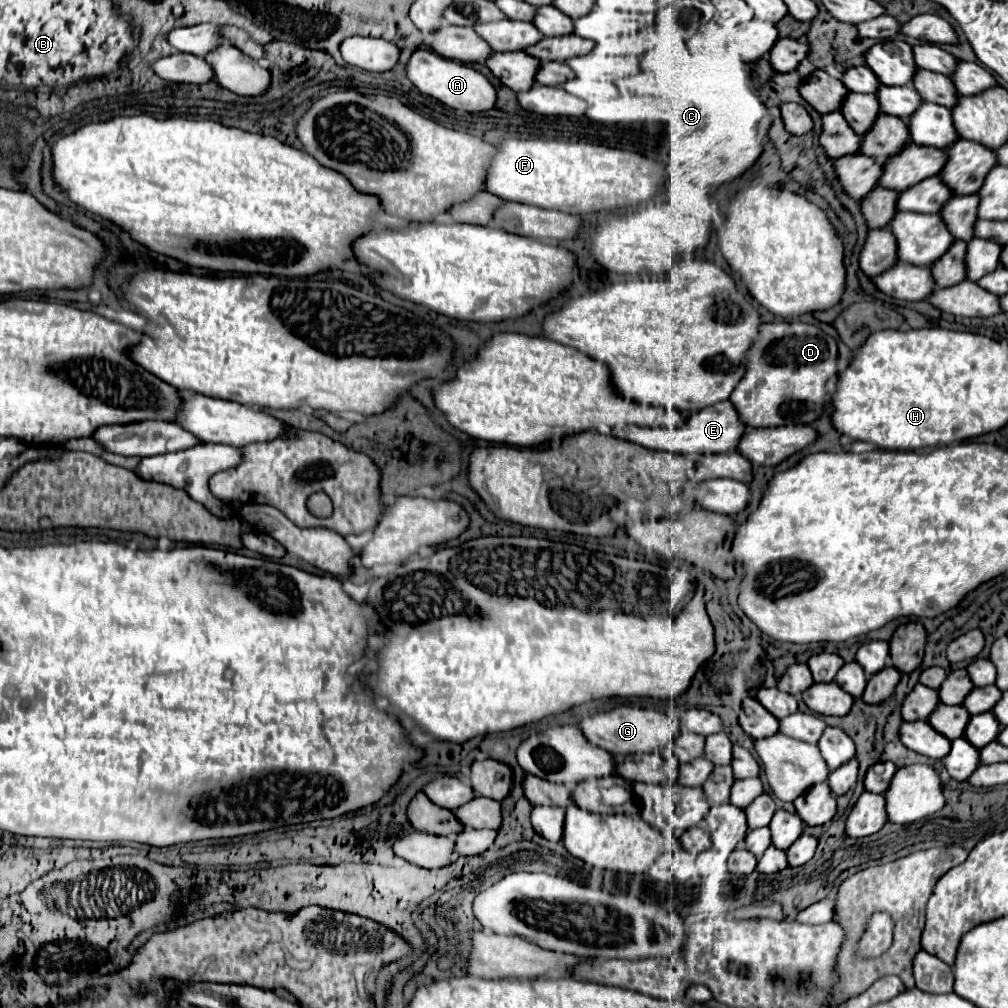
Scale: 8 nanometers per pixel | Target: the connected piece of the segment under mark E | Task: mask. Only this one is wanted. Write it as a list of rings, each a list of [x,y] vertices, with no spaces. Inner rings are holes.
[[[721,401],[717,405],[699,409],[697,413],[689,415],[683,421],[683,425],[679,425],[677,429],[623,425],[623,427],[617,427],[611,435],[617,439],[633,441],[633,443],[637,443],[645,449],[653,449],[653,451],[671,451],[671,453],[681,453],[681,455],[703,455],[703,453],[733,451],[743,433],[745,433],[745,425],[739,421],[737,411],[731,407],[729,401]]]

